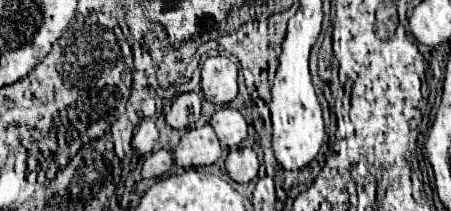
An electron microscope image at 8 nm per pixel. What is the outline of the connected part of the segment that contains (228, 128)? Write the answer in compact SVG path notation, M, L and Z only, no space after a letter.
M220 108L212 116L210 124L224 148L232 148L246 138L246 120L238 110Z

